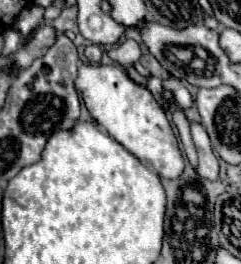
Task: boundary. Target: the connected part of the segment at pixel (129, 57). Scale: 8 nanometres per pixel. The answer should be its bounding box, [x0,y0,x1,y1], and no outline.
[107,40,147,86]

